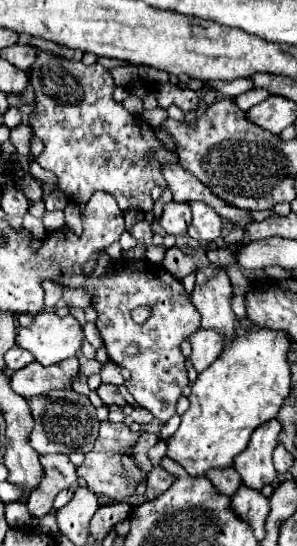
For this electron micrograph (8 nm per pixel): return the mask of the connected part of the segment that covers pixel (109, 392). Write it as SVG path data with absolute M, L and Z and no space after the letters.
M100 384L96 392L98 392L98 396L102 398L102 402L104 402L104 404L108 404L108 406L112 406L112 404L126 406L126 400L124 400L124 396L120 394L118 386L114 386L114 384Z

